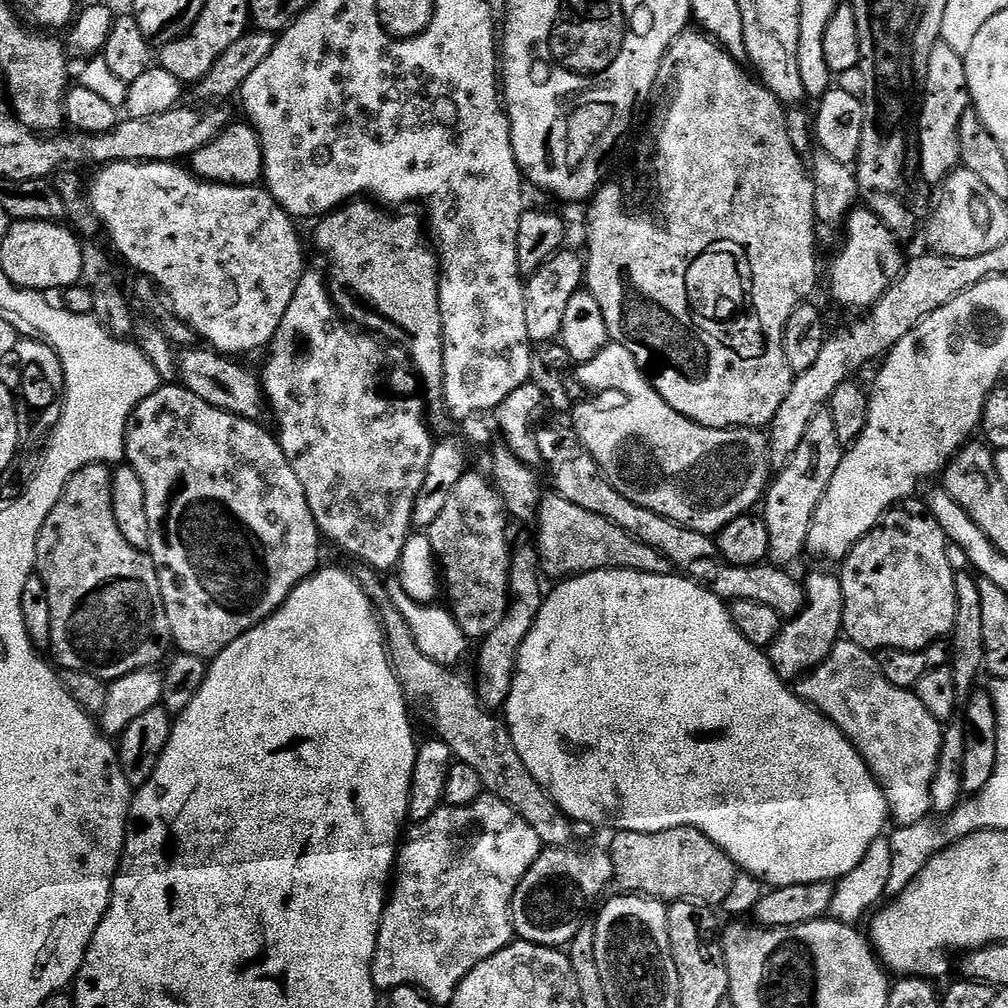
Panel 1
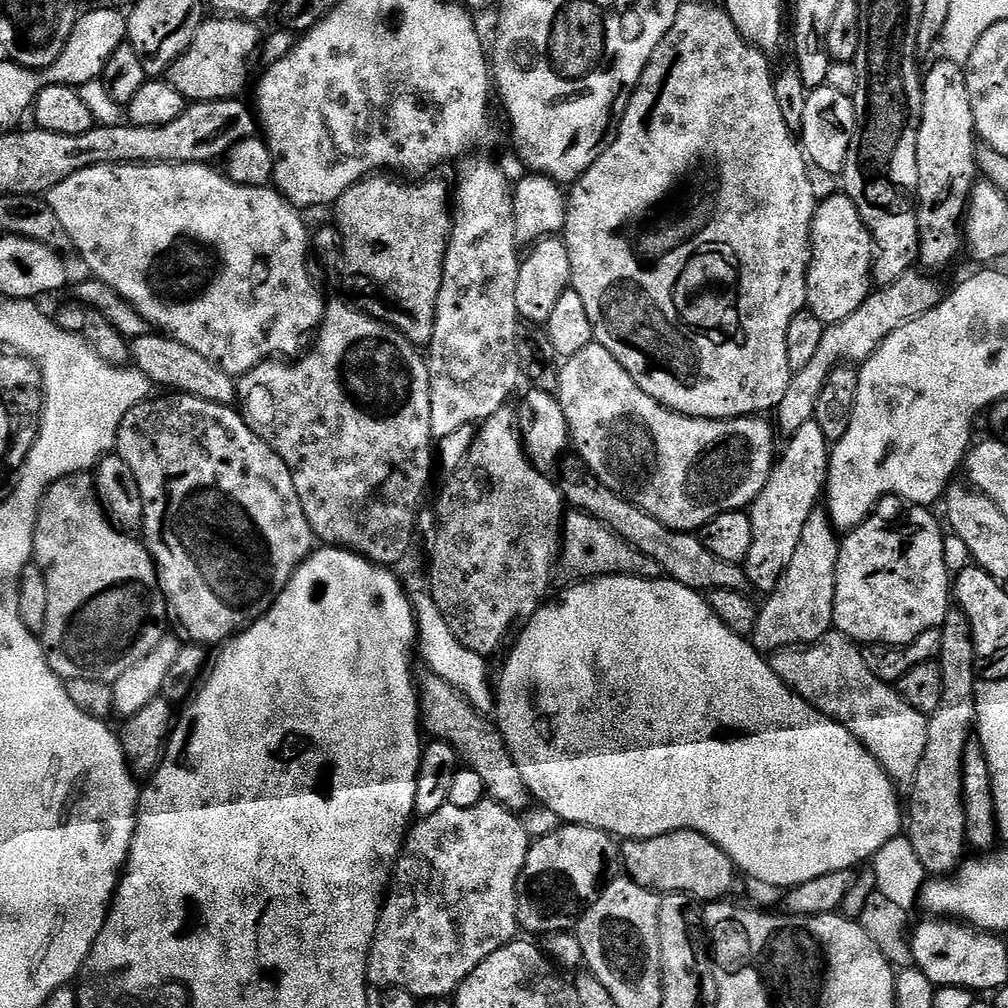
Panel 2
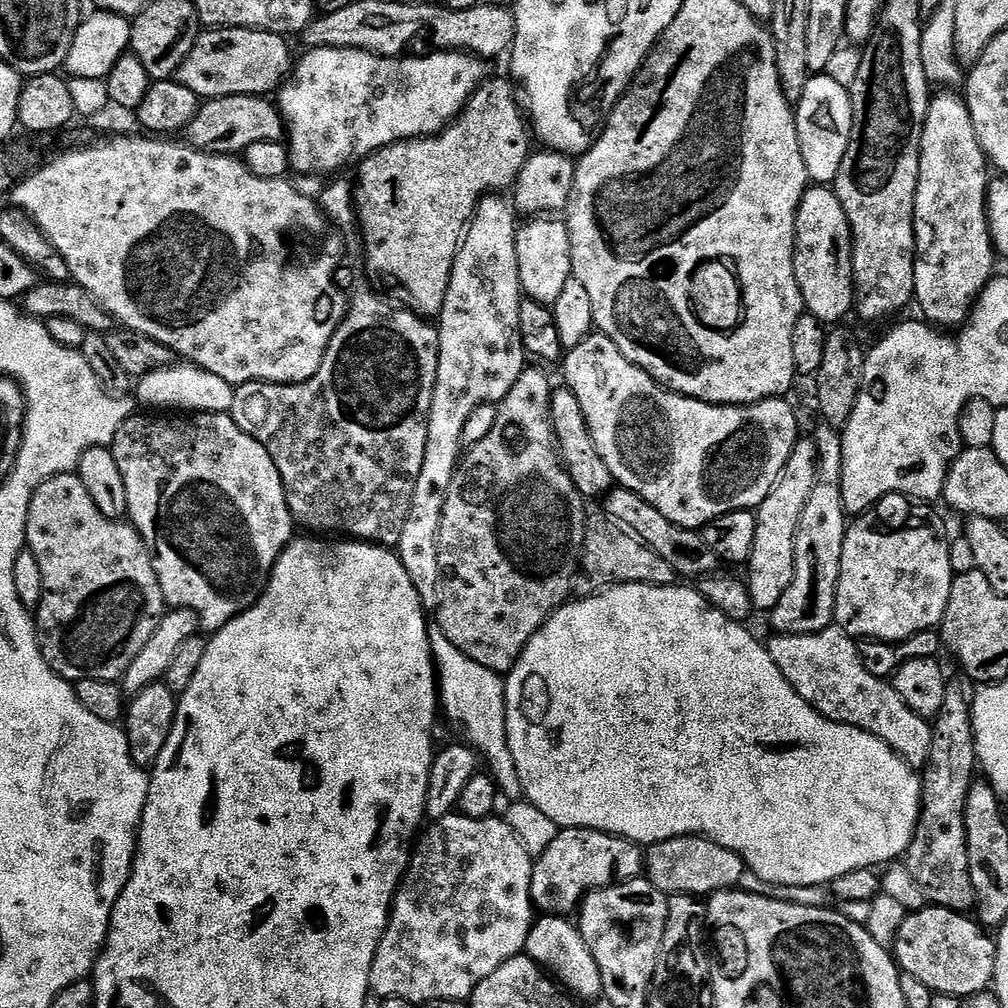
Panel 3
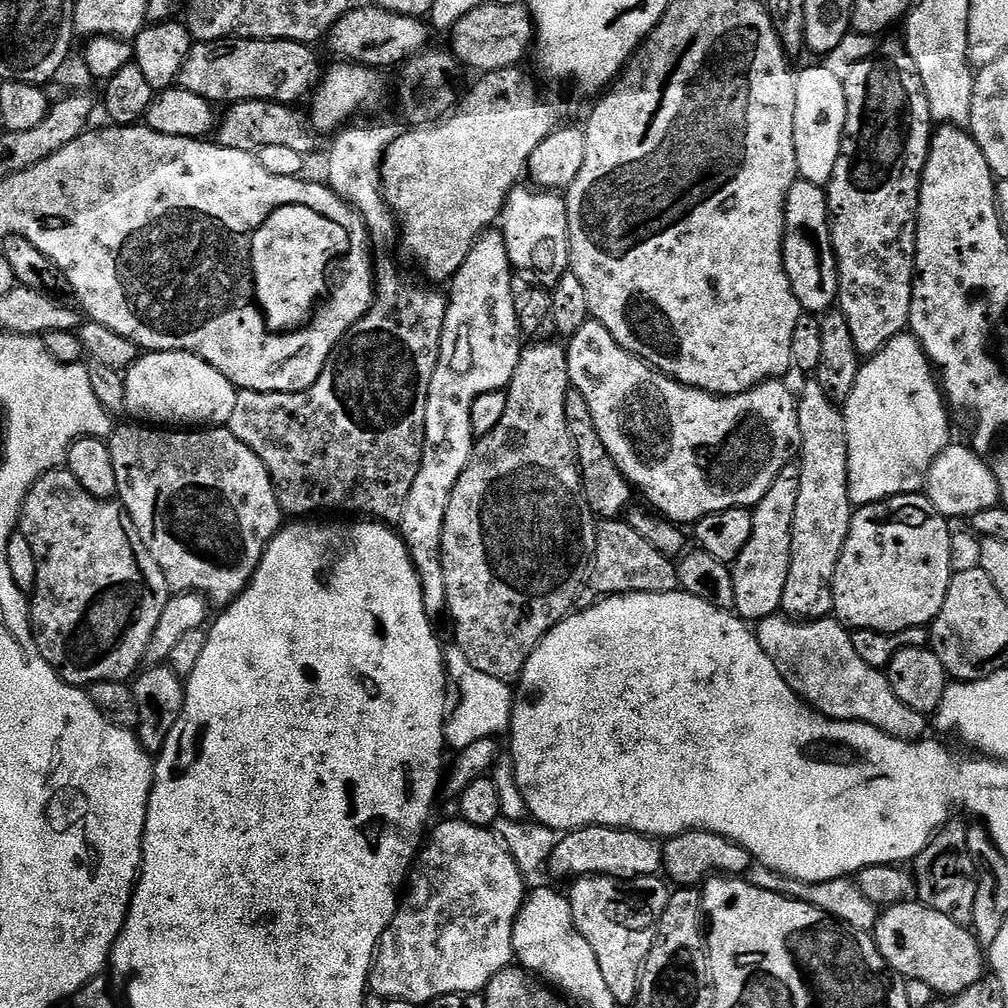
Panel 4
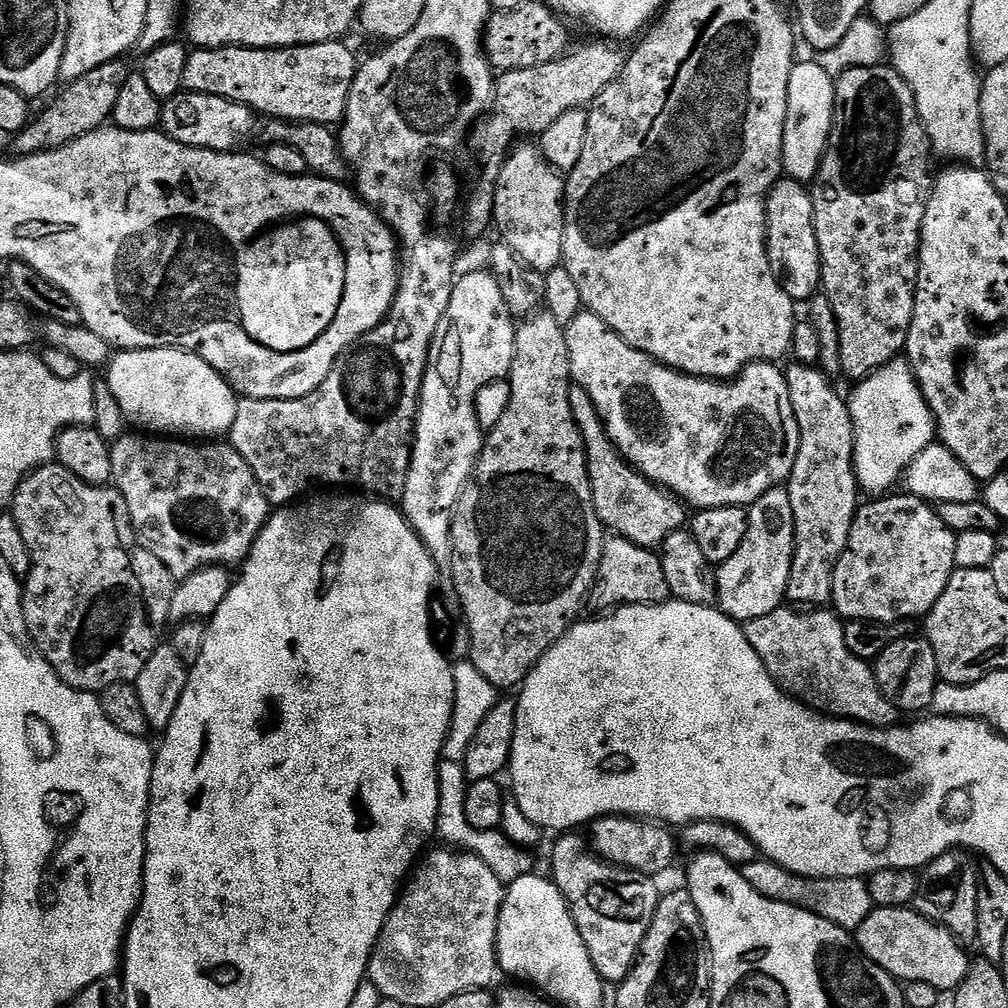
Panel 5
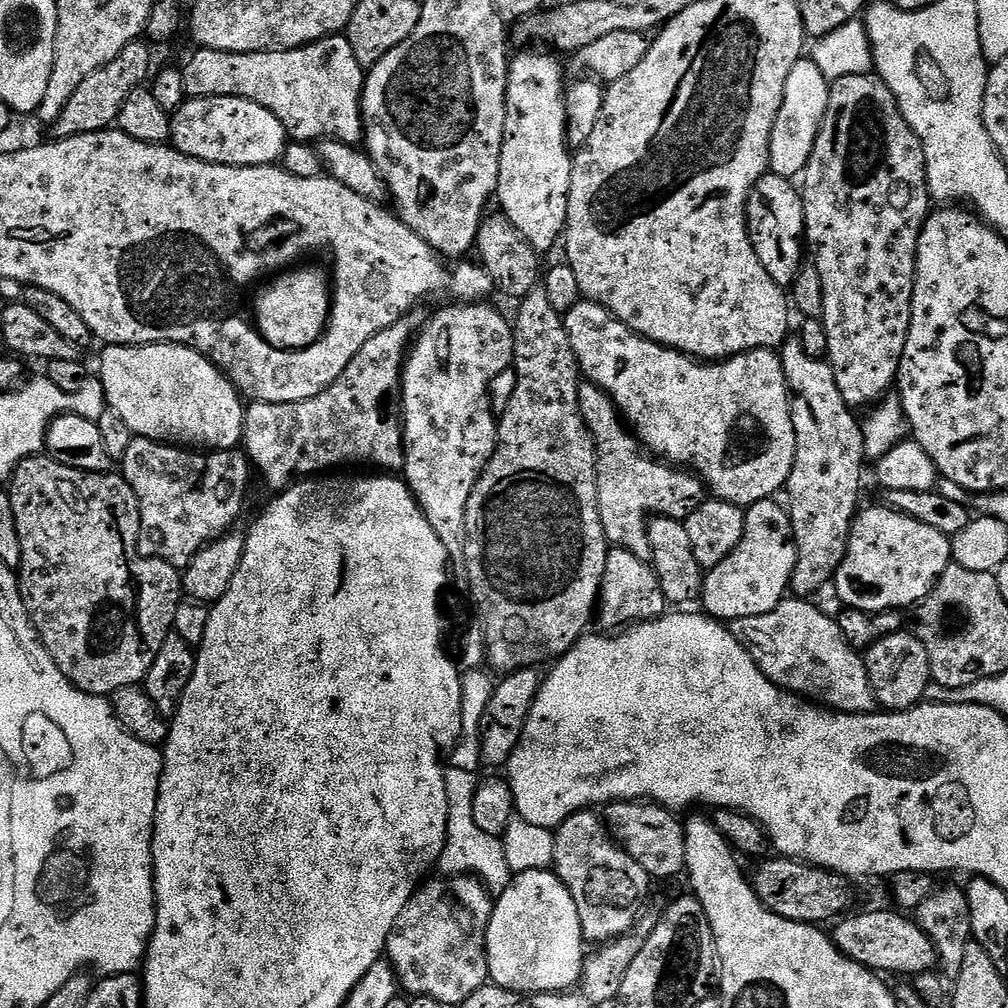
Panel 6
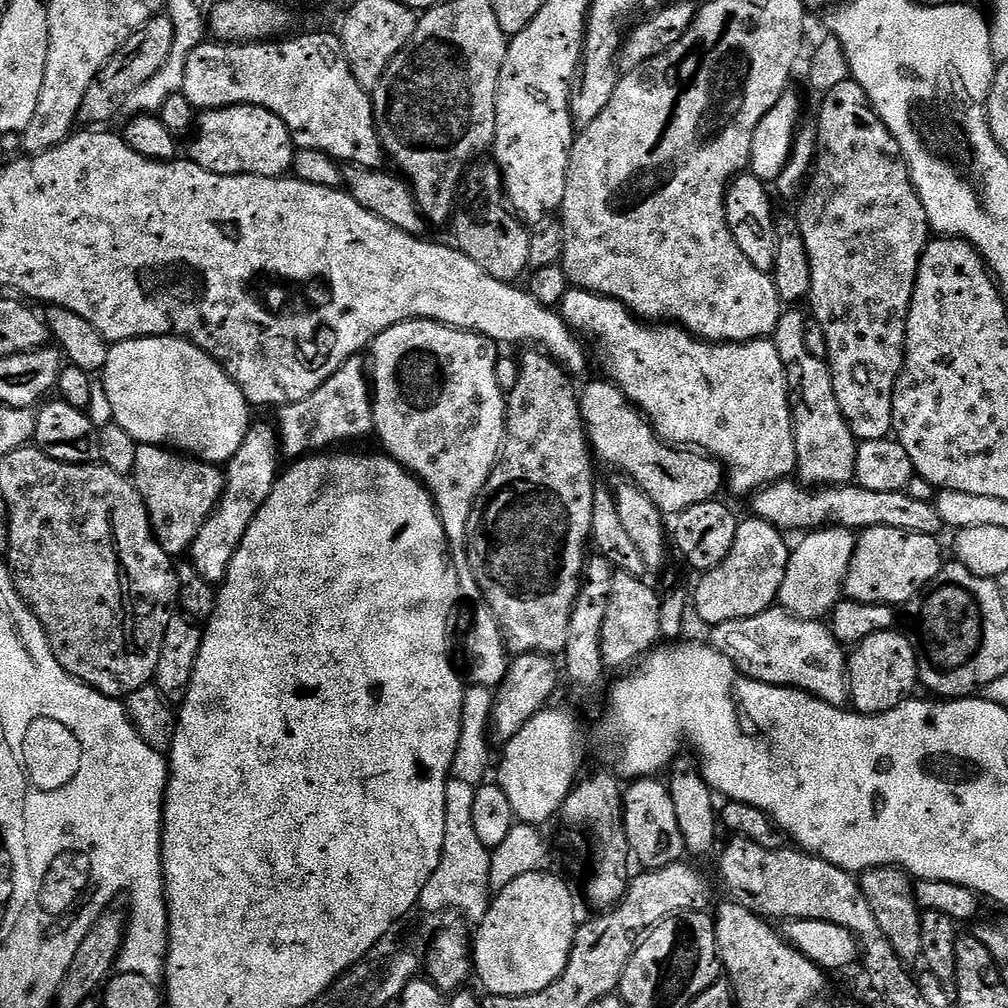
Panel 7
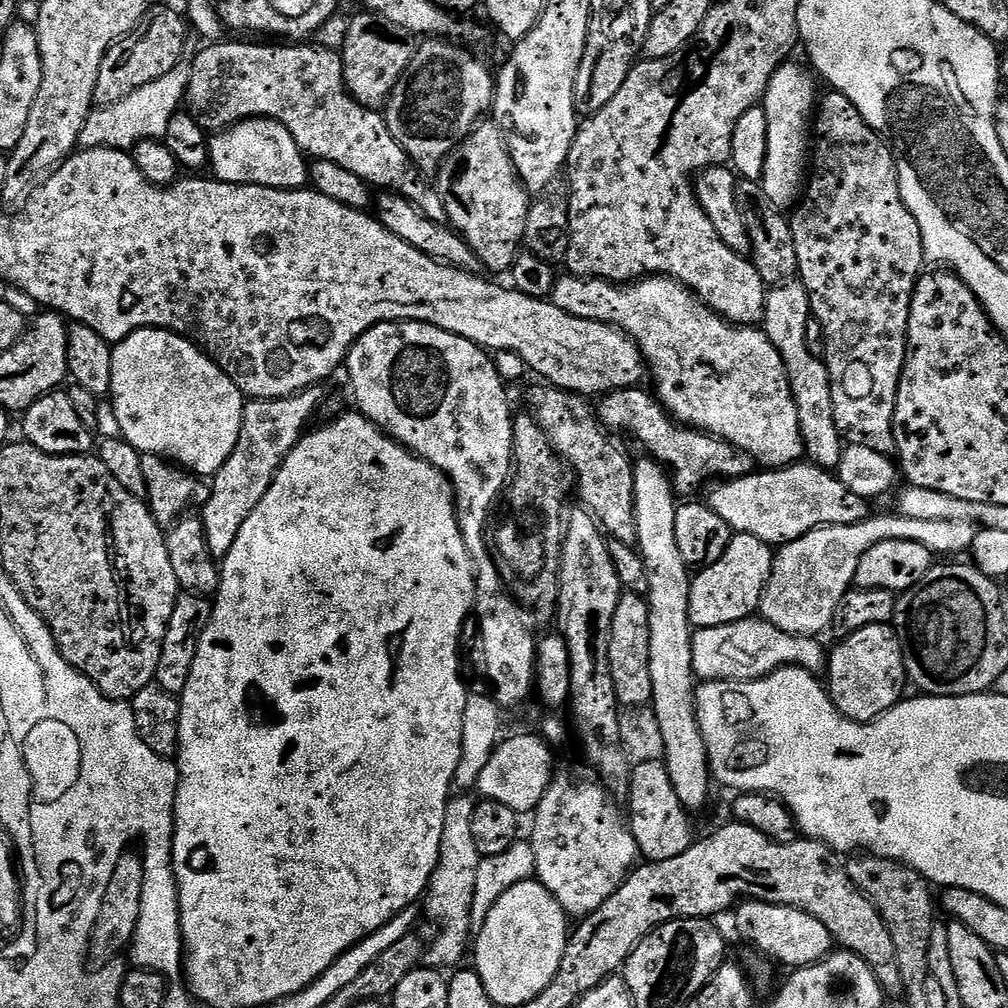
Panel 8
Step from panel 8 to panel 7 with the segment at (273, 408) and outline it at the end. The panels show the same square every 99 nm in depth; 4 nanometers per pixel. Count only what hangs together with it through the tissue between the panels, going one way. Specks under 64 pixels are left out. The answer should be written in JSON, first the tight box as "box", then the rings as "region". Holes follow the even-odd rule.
{"box":[190,423,282,586],"region":[[[253,423],[248,430],[248,437],[238,446],[238,454],[230,458],[224,474],[224,493],[216,503],[216,509],[209,514],[206,523],[198,530],[190,549],[190,562],[195,565],[200,576],[209,580],[214,586],[223,584],[230,570],[230,562],[234,562],[234,554],[240,549],[242,538],[246,530],[250,530],[250,522],[262,510],[266,498],[270,498],[270,490],[274,490],[277,479],[282,471],[282,453],[280,450],[280,438],[275,427],[268,424]]]}

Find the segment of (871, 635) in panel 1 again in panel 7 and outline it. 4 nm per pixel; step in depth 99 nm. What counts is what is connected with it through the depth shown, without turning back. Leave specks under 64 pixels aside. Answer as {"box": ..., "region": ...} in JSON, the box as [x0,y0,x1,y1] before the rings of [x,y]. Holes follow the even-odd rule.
{"box":[843,526,946,606],"region":[[[890,526],[865,528],[856,537],[854,558],[850,558],[850,570],[844,579],[843,595],[858,602],[874,602],[875,604],[891,604],[903,606],[914,599],[946,563],[944,552],[940,549],[941,541],[930,534],[918,534],[910,530],[890,530]]]}

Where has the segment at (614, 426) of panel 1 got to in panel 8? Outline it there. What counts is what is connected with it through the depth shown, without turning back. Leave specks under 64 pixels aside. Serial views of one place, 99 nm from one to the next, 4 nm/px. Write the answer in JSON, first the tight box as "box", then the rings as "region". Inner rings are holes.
{"box":[550,274,805,470],"region":[[[564,274],[557,279],[550,299],[554,306],[558,306],[558,310],[566,310],[566,314],[570,314],[574,318],[586,318],[587,320],[602,322],[603,324],[615,324],[627,336],[630,336],[632,341],[640,348],[640,353],[644,356],[647,371],[650,373],[650,380],[652,376],[653,382],[656,383],[656,388],[654,387],[656,399],[663,404],[673,420],[679,420],[681,424],[687,424],[690,428],[699,428],[701,432],[706,432],[709,436],[721,436],[726,442],[730,442],[734,446],[741,448],[743,452],[747,452],[753,461],[764,470],[786,468],[790,464],[797,463],[805,455],[804,439],[798,426],[798,410],[794,406],[794,398],[790,390],[786,366],[782,362],[778,350],[774,350],[774,346],[768,341],[768,336],[759,327],[729,324],[723,316],[716,315],[708,305],[703,304],[687,286],[678,280],[672,279],[671,276],[646,276],[635,282],[619,284],[610,280],[597,280],[595,278]]]}

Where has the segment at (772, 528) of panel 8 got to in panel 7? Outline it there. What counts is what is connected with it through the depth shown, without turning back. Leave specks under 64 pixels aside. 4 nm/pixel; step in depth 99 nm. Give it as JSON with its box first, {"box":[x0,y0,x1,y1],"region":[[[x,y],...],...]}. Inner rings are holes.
{"box":[751,478,946,535],"region":[[[792,478],[777,480],[751,497],[751,515],[770,522],[785,534],[819,530],[825,526],[863,530],[890,526],[890,530],[910,530],[918,534],[941,535],[946,526],[940,521],[935,503],[911,496],[911,491],[866,490],[855,482],[835,486],[805,486]],[[796,483],[796,484],[795,484]],[[804,528],[804,529],[803,529]]]}

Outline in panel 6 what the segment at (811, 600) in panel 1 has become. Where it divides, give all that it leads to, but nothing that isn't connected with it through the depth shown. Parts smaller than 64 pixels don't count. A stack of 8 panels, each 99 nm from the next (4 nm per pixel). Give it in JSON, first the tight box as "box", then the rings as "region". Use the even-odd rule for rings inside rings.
{"box":[778,338,864,598],"region":[[[798,338],[784,341],[778,355],[784,367],[784,377],[788,383],[792,421],[796,435],[794,466],[786,485],[788,517],[792,520],[792,537],[796,540],[796,565],[792,571],[790,592],[796,598],[812,598],[815,592],[833,583],[838,566],[848,549],[848,539],[852,522],[856,518],[860,500],[860,479],[864,476],[864,430],[861,421],[856,421],[857,413],[849,408],[834,382],[834,370],[827,360],[815,360],[806,354]]]}

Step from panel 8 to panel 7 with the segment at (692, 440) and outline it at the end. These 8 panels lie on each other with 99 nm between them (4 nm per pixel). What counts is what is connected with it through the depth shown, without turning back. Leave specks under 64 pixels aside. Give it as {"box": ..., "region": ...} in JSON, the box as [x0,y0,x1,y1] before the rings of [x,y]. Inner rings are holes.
{"box":[578,378,726,514],"region":[[[607,378],[599,379],[590,381],[578,392],[584,433],[588,436],[591,451],[599,463],[601,460],[606,467],[625,472],[628,475],[625,477],[631,483],[637,484],[648,495],[650,502],[654,502],[654,506],[658,506],[658,510],[665,514],[682,513],[690,506],[710,502],[721,495],[720,487],[725,487],[726,477],[720,461],[713,460],[711,456],[699,450],[681,450],[661,440],[652,428],[652,421],[630,402],[630,398],[626,398],[626,394],[622,394],[622,390],[616,384]]]}

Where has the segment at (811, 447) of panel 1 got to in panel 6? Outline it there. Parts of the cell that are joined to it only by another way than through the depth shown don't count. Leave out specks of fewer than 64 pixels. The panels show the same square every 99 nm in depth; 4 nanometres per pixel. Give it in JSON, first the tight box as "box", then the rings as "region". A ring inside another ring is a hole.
{"box":[702,498,796,622],"region":[[[769,498],[747,505],[742,542],[734,546],[730,558],[707,569],[702,593],[703,611],[707,615],[721,622],[754,618],[758,614],[770,614],[770,610],[785,599],[796,565],[796,540],[792,537],[792,520],[787,507],[776,502]]]}

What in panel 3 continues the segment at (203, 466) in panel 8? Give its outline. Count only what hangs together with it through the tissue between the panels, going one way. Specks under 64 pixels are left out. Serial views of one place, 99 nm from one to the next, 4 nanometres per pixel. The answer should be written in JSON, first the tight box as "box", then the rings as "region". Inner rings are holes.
{"box":[134,362,236,414],"region":[[[191,362],[169,363],[167,368],[159,368],[139,377],[134,384],[134,400],[139,407],[140,404],[144,407],[141,409],[163,410],[168,414],[231,413],[235,393],[236,388],[218,378],[218,374],[210,374]]]}

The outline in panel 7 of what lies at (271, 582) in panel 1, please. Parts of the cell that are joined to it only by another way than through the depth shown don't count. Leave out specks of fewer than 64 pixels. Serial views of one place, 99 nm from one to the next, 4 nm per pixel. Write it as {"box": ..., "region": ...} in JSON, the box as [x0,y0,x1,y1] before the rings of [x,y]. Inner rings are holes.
{"box":[132,444,225,558],"region":[[[159,444],[140,445],[132,476],[148,508],[152,533],[168,556],[180,558],[183,552],[185,555],[191,549],[198,530],[222,498],[224,474],[225,469],[219,464],[207,464]]]}

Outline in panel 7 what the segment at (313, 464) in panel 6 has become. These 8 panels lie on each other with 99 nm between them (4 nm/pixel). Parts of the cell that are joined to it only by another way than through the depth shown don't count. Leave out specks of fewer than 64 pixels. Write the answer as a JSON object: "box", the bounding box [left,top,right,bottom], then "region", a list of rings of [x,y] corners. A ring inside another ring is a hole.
{"box":[278,356,373,457],"region":[[[351,356],[329,380],[314,390],[314,394],[279,409],[278,435],[280,450],[285,457],[320,454],[333,446],[343,445],[340,444],[343,440],[360,440],[363,436],[373,435],[372,389],[365,361],[364,364],[362,361],[360,356]]]}

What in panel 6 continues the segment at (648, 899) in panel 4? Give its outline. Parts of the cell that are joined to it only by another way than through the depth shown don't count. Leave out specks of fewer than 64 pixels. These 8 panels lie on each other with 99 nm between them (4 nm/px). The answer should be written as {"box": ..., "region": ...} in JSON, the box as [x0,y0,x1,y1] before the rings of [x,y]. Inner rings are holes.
{"box":[551,810,650,946],"region":[[[592,810],[570,814],[570,818],[566,818],[566,822],[559,824],[553,831],[553,840],[554,856],[551,867],[556,877],[566,886],[566,890],[570,890],[574,906],[578,906],[578,918],[582,922],[585,941],[592,943],[593,940],[593,945],[599,946],[630,931],[642,915],[650,878],[646,870],[642,870],[642,866],[638,866],[638,862],[634,862],[634,858],[630,858],[630,854],[608,835],[603,819]]]}

